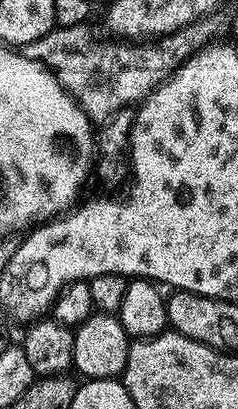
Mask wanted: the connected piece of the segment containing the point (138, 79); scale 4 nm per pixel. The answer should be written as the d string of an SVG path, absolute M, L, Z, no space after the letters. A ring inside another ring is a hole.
M206 18L196 20L178 32L169 32L149 42L119 42L114 38L101 40L90 29L89 23L67 28L55 26L48 34L44 34L44 38L36 38L36 42L21 45L20 51L28 59L50 69L91 121L106 122L113 113L142 104L190 56L195 56L210 44L212 37L209 22Z

